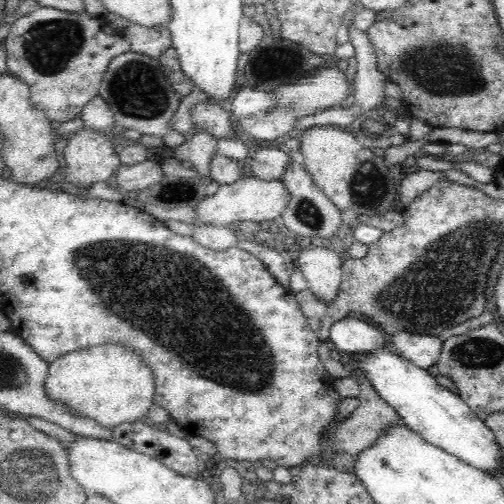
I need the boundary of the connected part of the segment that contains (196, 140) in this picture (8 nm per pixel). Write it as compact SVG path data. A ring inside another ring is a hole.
M193 130L176 149L172 150L172 156L180 161L190 161L193 169L201 176L210 177L210 162L212 156L218 154L217 140L205 130Z

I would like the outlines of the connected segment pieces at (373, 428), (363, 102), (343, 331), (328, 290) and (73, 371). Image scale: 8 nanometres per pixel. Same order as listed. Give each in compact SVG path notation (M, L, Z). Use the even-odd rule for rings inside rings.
M361 370L356 372L350 372L348 376L352 379L356 379L358 387L360 387L360 404L358 404L356 410L344 421L336 427L329 428L326 432L326 438L321 438L321 444L323 445L325 454L330 457L336 452L346 452L351 454L353 457L357 455L362 449L372 446L376 439L383 435L383 432L389 427L394 425L402 425L402 420L398 416L398 413L384 402L378 395L377 392L372 388L370 382L366 380L365 374Z
M354 23L348 26L349 32L349 41L352 43L353 49L355 50L355 58L356 58L356 75L353 80L354 85L354 102L349 107L345 109L339 108L336 106L333 109L326 109L322 112L317 112L316 114L308 114L308 116L302 116L302 118L298 118L296 120L296 129L297 133L302 133L304 130L308 130L308 128L312 128L312 126L324 126L334 124L336 126L340 126L342 128L347 128L348 125L352 124L354 120L362 117L365 113L378 113L382 108L384 110L388 110L388 104L384 101L385 93L384 93L384 84L386 84L387 78L380 72L378 69L378 63L376 58L376 53L374 52L374 47L372 47L372 43L368 40L366 33L360 31L358 28L354 27Z
M356 318L338 319L330 325L329 344L338 352L353 355L390 346L388 337L377 328Z
M310 246L299 252L296 265L304 274L307 286L321 301L330 302L343 280L340 254L323 246Z
M104 344L76 350L58 357L48 366L44 394L65 404L71 412L114 429L122 422L136 422L153 404L154 377L150 369L128 347Z

